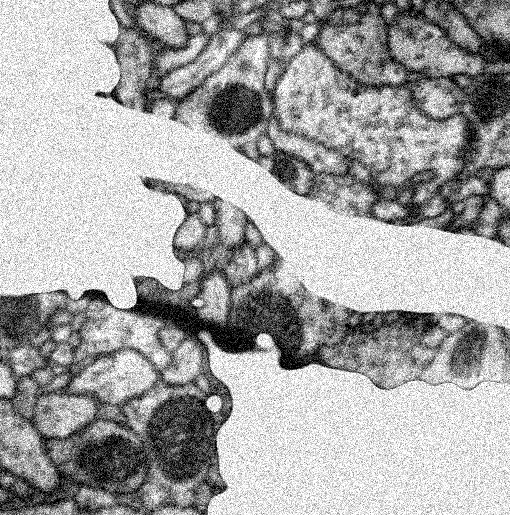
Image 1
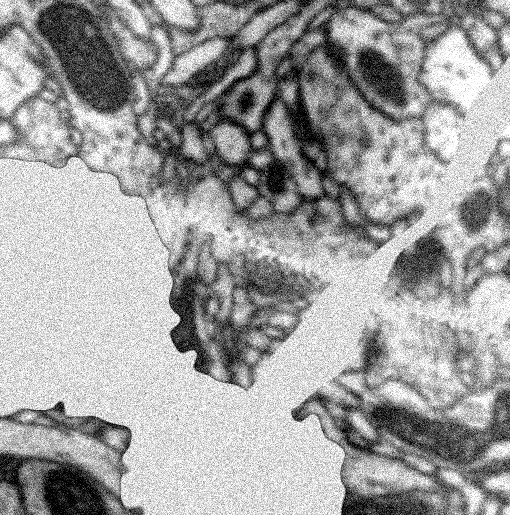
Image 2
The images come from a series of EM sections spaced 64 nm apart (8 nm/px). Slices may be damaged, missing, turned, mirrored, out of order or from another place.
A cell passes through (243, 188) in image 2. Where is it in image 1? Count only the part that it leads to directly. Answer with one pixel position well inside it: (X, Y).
(244, 265)

